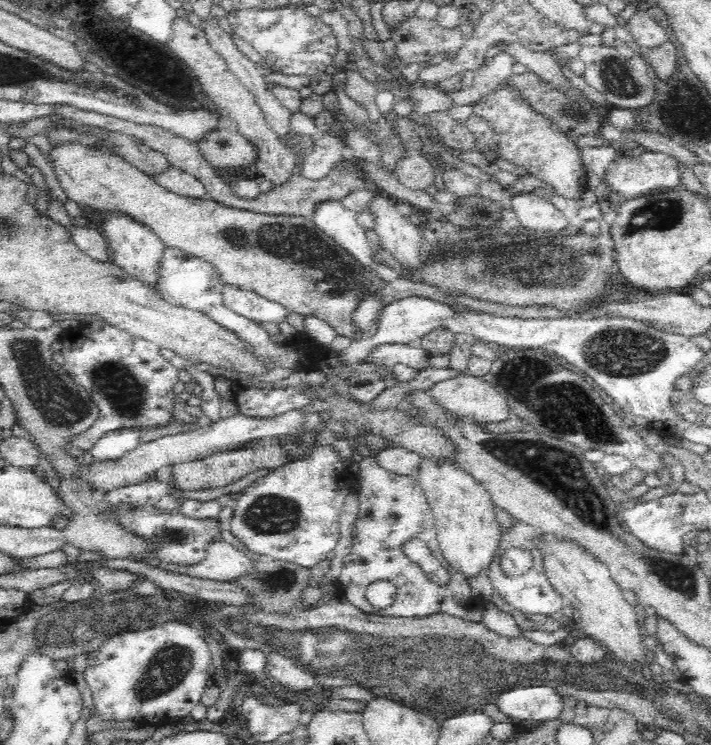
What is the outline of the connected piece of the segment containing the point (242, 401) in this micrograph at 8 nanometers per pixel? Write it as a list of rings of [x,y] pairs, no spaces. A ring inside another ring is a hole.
[[[240,386],[236,392],[236,402],[240,414],[261,420],[272,420],[310,404],[309,398],[292,386],[270,389]]]

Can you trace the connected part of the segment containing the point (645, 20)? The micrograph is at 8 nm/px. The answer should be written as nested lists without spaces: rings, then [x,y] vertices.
[[[642,7],[636,8],[634,16],[627,21],[634,42],[643,50],[660,46],[668,39],[667,30]]]

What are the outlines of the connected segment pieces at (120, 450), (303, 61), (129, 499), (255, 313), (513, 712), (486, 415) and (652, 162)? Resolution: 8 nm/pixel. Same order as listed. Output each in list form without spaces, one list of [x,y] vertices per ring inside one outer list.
[[[137,428],[118,430],[97,440],[90,454],[96,462],[110,462],[122,458],[140,442],[140,430]]]
[[[297,4],[274,10],[248,8],[248,10],[230,12],[226,18],[234,33],[243,42],[246,41],[253,46],[274,72],[304,75],[309,78],[309,76],[324,72],[338,52],[331,26],[322,22],[320,17],[305,12]]]
[[[152,478],[142,484],[106,491],[103,500],[115,506],[118,506],[120,501],[126,501],[127,504],[138,504],[139,506],[150,504],[163,510],[176,510],[180,506],[180,501],[174,496],[176,492],[178,489],[175,485],[170,486]]]
[[[224,285],[222,299],[230,311],[258,322],[282,324],[291,313],[282,304],[267,300],[256,292],[241,290],[238,286]]]
[[[548,686],[514,687],[494,701],[502,714],[519,722],[557,720],[562,712],[562,698]]]
[[[460,375],[448,378],[448,380],[442,380],[430,388],[428,394],[446,411],[460,418],[469,419],[481,426],[491,422],[506,422],[515,416],[502,393],[499,393],[480,377]]]
[[[646,151],[637,158],[630,155],[622,155],[621,158],[615,159],[605,173],[605,182],[610,185],[614,192],[621,196],[621,200],[631,199],[640,196],[642,193],[657,191],[658,189],[667,189],[678,187],[682,188],[679,170],[675,158],[666,156],[661,152]]]

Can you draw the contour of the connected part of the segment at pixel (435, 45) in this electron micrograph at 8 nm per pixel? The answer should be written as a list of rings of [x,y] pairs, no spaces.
[[[413,15],[391,32],[396,43],[396,54],[405,63],[423,63],[438,54],[447,54],[451,59],[468,40],[459,27],[446,29],[436,19],[418,18]]]

